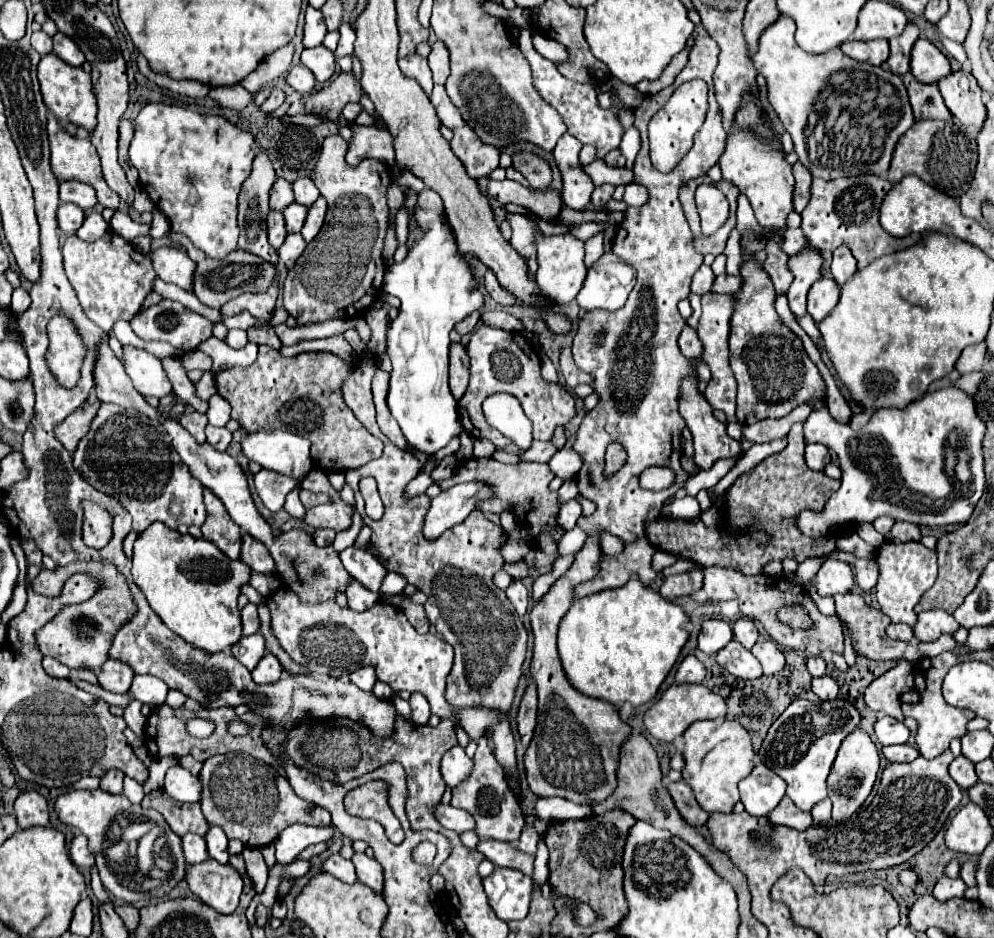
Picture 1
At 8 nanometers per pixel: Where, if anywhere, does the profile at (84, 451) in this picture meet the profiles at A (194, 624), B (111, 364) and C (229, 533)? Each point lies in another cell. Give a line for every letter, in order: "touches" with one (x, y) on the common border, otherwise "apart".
A: touches (161, 523)
B: touches (134, 408)
C: touches (204, 507)

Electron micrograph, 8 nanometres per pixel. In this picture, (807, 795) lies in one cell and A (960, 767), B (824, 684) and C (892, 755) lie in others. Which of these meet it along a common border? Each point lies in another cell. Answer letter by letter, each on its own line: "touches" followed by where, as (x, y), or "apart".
A: apart
B: touches (829, 699)
C: apart

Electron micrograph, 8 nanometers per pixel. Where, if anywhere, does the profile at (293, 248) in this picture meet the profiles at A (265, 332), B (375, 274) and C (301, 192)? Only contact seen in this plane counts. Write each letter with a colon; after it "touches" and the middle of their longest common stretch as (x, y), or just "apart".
A: apart
B: touches (299, 256)
C: apart

